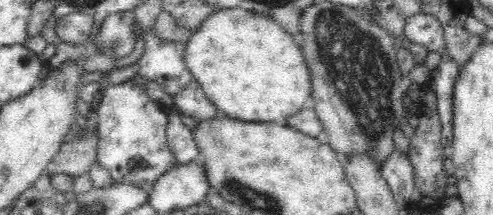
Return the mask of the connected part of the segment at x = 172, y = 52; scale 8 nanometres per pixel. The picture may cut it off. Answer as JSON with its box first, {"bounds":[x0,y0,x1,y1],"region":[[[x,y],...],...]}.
{"bounds":[107,29,193,96],"region":[[[152,29],[144,32],[143,38],[145,46],[143,55],[134,64],[108,71],[107,81],[109,84],[119,85],[134,79],[135,75],[141,75],[142,78],[147,78],[151,82],[157,82],[170,96],[179,94],[179,91],[182,91],[193,80],[193,76],[182,60],[184,43],[163,43],[152,34]]]}

